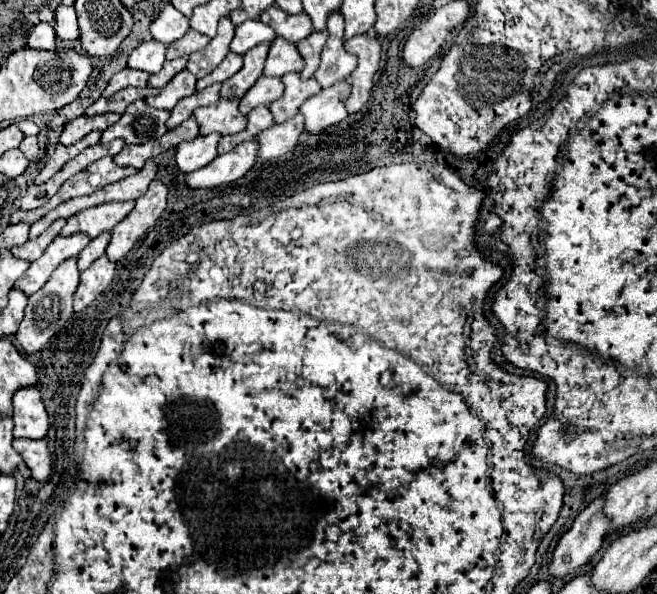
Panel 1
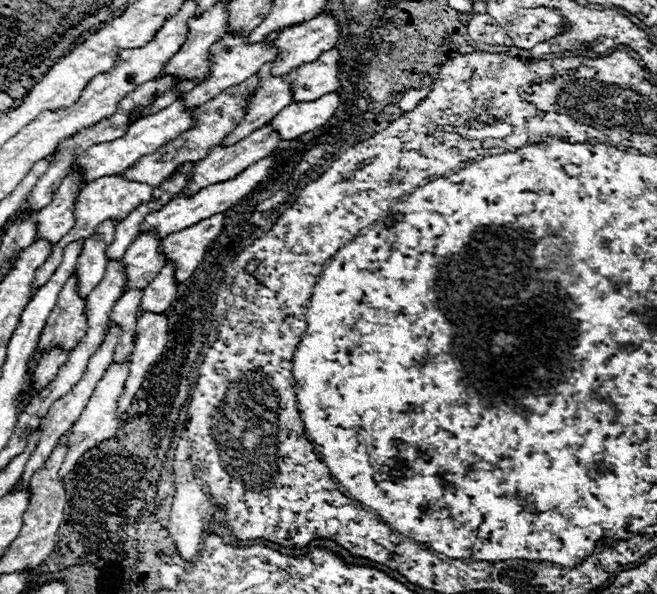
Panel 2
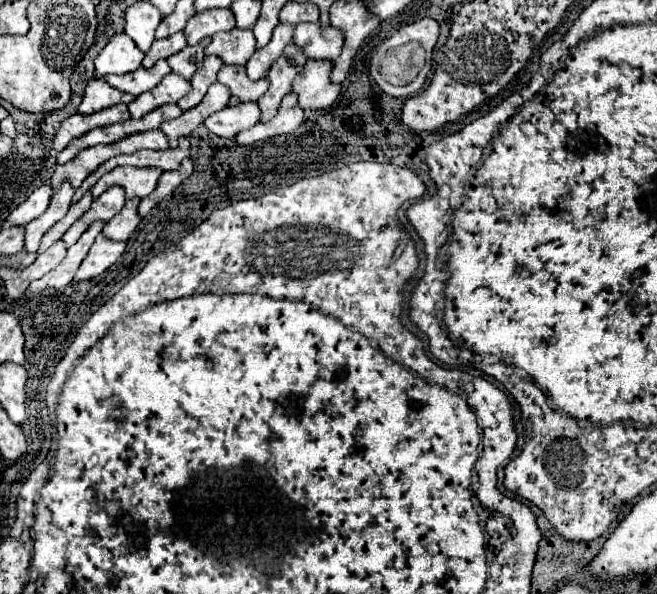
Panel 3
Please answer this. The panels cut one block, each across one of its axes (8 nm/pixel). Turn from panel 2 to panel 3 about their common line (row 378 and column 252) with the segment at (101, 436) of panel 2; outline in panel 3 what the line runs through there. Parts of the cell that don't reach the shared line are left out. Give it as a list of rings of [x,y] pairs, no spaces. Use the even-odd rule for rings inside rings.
[[[238,102],[206,118],[204,126],[220,138],[234,138],[238,132],[260,122],[258,102]]]

